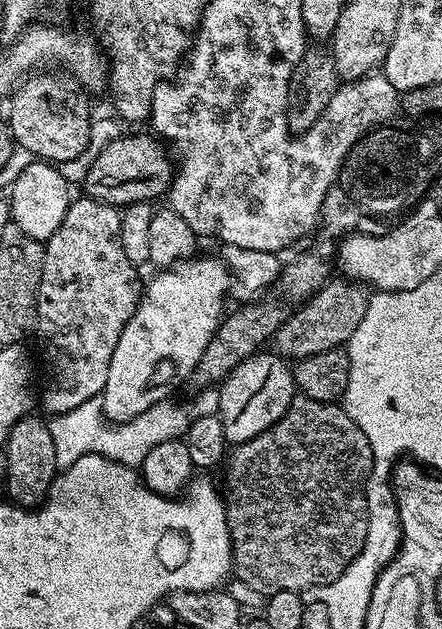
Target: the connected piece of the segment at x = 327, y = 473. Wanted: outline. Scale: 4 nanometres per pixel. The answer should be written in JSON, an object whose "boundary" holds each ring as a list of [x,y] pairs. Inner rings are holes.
{"boundary":[[[299,394],[291,401],[289,410],[269,430],[257,434],[257,438],[249,438],[249,442],[236,444],[228,451],[225,457],[225,469],[227,468],[227,488],[225,487],[225,503],[227,506],[227,525],[229,526],[229,538],[231,539],[231,563],[233,565],[234,579],[249,586],[266,598],[277,594],[281,590],[306,593],[306,588],[322,590],[327,585],[341,578],[341,574],[357,558],[357,554],[365,546],[365,534],[367,533],[367,479],[371,477],[373,466],[373,450],[369,446],[369,438],[349,418],[349,414],[338,403],[326,404],[320,400],[314,400],[308,396]]]}

